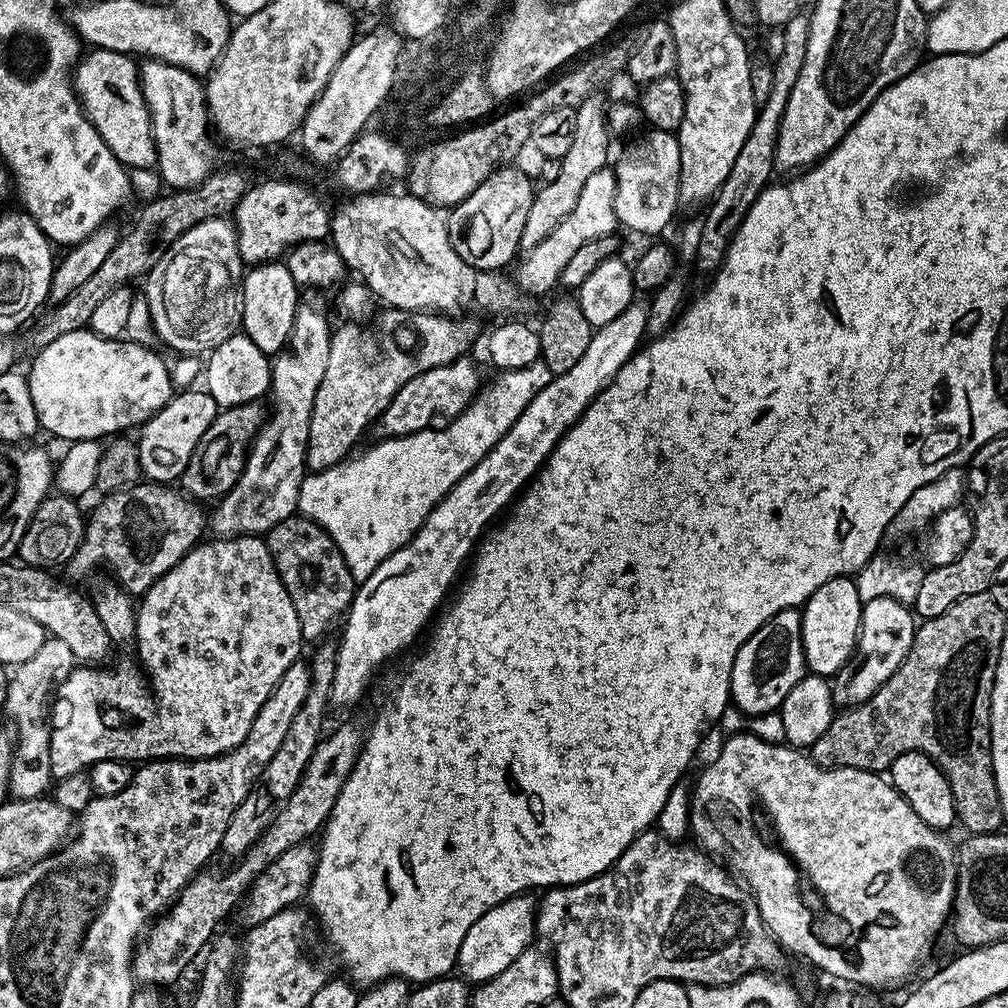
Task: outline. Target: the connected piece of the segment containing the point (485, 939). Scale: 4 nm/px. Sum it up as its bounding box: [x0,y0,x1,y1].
[456,895,538,981]

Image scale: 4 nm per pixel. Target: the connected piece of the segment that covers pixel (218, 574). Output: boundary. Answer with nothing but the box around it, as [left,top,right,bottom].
[48,536,302,780]

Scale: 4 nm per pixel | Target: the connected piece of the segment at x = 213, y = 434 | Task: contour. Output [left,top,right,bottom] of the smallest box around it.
[178,402,266,502]

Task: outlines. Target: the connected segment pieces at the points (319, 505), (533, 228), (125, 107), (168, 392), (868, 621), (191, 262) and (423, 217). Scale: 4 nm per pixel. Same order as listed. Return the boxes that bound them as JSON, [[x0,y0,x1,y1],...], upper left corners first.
[[299,362,552,582],[520,93,611,251],[74,48,156,170],[26,328,174,442],[850,597,918,701],[144,218,242,354],[330,190,522,318]]

